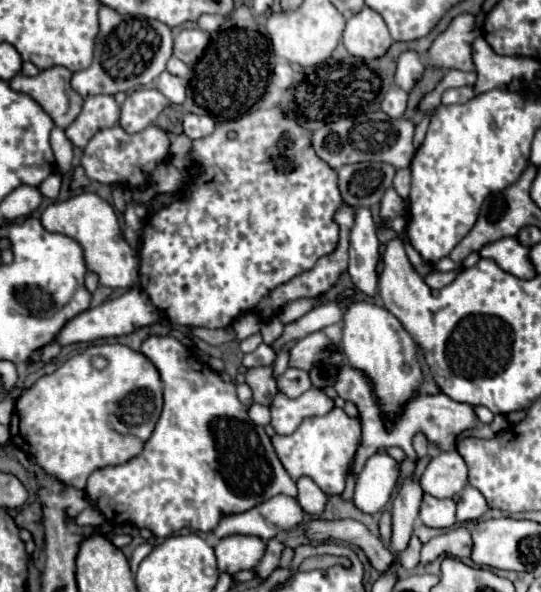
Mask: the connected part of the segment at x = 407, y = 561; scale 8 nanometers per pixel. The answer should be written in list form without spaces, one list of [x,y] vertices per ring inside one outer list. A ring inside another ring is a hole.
[[[412,535],[412,539],[410,539],[408,547],[396,555],[396,557],[398,557],[398,561],[400,561],[400,565],[402,565],[404,569],[408,569],[408,571],[410,571],[410,569],[414,569],[414,567],[418,565],[418,561],[420,561],[420,547],[422,547],[420,539]]]

